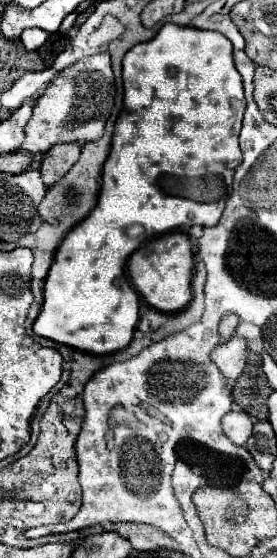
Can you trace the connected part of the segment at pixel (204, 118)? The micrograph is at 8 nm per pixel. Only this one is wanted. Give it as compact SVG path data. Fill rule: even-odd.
M164 24L158 34L148 40L148 42L140 42L136 44L126 56L124 56L124 112L126 114L120 114L118 120L116 120L116 126L114 126L114 136L112 136L112 146L110 146L110 154L108 154L108 160L104 164L104 190L100 190L100 198L98 198L98 204L96 208L88 214L88 218L84 222L80 222L78 226L74 226L68 236L62 240L58 252L56 252L56 260L48 272L48 278L46 278L46 300L42 304L42 310L38 314L38 318L34 320L34 334L38 336L44 336L44 338L50 338L54 342L60 342L60 344L66 344L66 346L72 346L72 348L78 348L78 350L84 350L84 352L90 352L90 354L110 354L110 352L118 352L122 348L126 348L132 340L132 334L134 334L134 328L136 328L136 322L138 322L138 298L118 298L118 284L114 282L118 276L124 274L124 268L126 268L126 260L130 258L130 254L138 248L140 240L130 240L128 234L126 234L126 228L132 226L132 224L142 224L144 230L146 230L146 236L154 236L154 234L164 234L172 228L178 228L178 226L214 226L218 224L220 216L222 216L222 208L224 208L224 200L216 200L216 204L198 204L194 202L190 196L182 196L178 194L178 188L180 184L184 182L184 178L198 178L202 174L206 174L206 168L212 166L212 164L220 164L224 166L226 162L232 162L232 160L242 160L242 152L240 152L240 146L238 146L238 132L242 128L242 114L244 114L244 108L246 108L246 100L244 100L244 90L242 90L242 78L240 78L240 72L234 68L234 56L232 56L232 44L226 36L218 34L218 32L212 32L212 30L198 30L198 28L190 28L190 26L178 26L178 24ZM232 100L238 100L242 102L238 108L232 106Z

